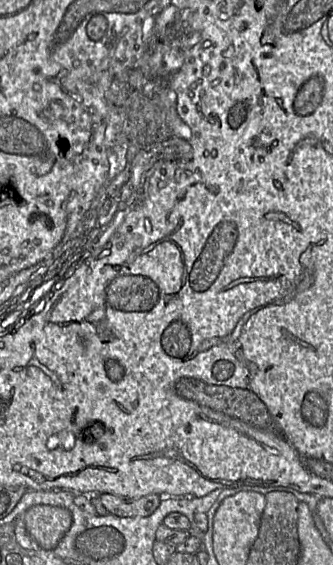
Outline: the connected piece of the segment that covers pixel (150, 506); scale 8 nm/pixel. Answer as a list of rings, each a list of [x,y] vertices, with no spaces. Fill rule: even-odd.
[[[100,494],[99,499],[110,514],[119,517],[147,517],[159,507],[162,497],[149,494],[140,498],[124,498],[112,494]]]

